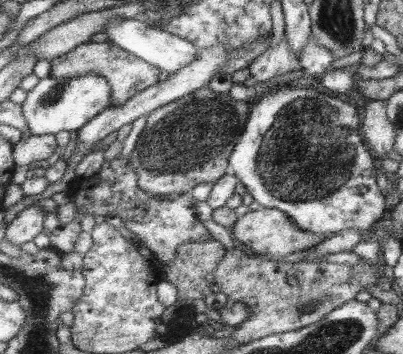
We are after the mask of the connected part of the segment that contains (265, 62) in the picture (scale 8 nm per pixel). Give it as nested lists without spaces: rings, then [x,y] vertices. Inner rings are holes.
[[[285,35],[277,47],[267,49],[248,69],[250,77],[261,83],[300,70],[301,65],[299,57],[290,51],[288,38]]]

